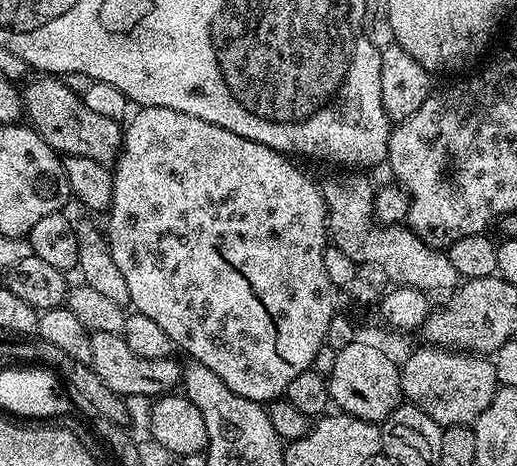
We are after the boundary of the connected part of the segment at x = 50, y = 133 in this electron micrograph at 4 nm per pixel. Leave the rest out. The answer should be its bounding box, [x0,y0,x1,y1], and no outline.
[21,77,123,167]

